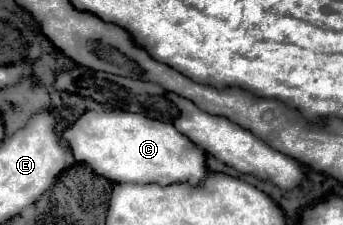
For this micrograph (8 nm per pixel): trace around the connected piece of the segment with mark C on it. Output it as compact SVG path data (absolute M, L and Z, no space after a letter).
M91 109L91 111L85 111L83 115L79 115L75 119L75 123L65 127L61 137L71 147L75 161L87 163L97 175L103 175L117 183L159 183L159 185L169 185L169 183L179 183L179 181L201 183L205 179L205 175L209 173L205 167L205 151L201 147L191 143L173 125L149 119L139 113Z

